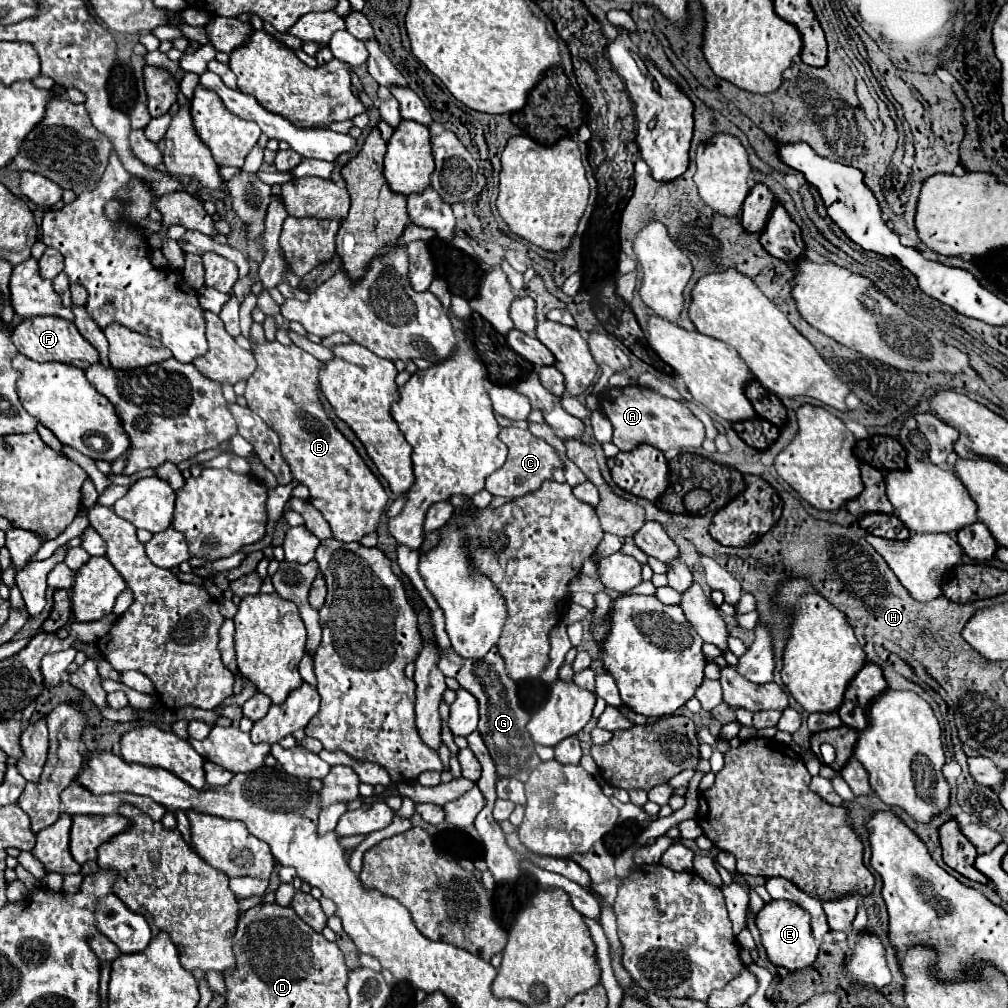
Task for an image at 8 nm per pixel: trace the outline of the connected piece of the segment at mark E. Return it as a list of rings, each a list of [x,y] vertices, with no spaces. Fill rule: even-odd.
[[[770,900],[764,904],[764,908],[756,914],[756,926],[760,930],[762,946],[766,948],[768,960],[776,966],[782,966],[786,970],[800,970],[812,966],[812,962],[818,956],[818,946],[812,936],[812,924],[808,918],[808,912],[796,906],[790,900]]]

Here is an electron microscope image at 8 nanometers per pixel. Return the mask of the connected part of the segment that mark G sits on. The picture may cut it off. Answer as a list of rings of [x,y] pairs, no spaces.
[[[494,646],[482,660],[464,660],[458,654],[442,654],[440,660],[440,672],[444,676],[452,676],[460,682],[462,688],[472,692],[480,704],[480,724],[478,732],[482,734],[492,760],[496,762],[498,778],[510,776],[520,778],[522,782],[528,778],[534,766],[540,764],[540,758],[534,752],[534,742],[526,730],[528,714],[518,706],[516,696],[516,682],[504,680],[504,658],[498,652],[498,646]]]

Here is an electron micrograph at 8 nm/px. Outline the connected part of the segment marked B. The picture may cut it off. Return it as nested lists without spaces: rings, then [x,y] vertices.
[[[250,292],[240,304],[240,330],[242,336],[250,340],[258,362],[256,372],[246,382],[244,398],[248,408],[252,408],[280,436],[280,452],[290,466],[294,480],[308,486],[310,504],[322,512],[332,528],[332,536],[342,542],[358,542],[364,534],[376,532],[378,520],[388,508],[388,496],[380,480],[372,474],[352,442],[346,440],[322,406],[318,374],[324,364],[294,344],[284,346],[278,340],[264,340],[262,344],[252,342],[250,312],[254,308],[256,296]]]

